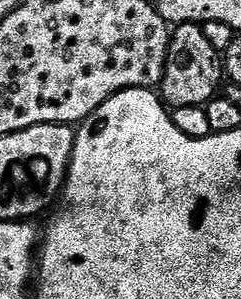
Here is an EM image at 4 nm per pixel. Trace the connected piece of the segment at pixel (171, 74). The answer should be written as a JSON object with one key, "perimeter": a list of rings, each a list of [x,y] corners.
{"perimeter":[[[186,22],[171,30],[171,43],[165,60],[165,72],[161,83],[161,97],[168,107],[206,107],[216,97],[219,81],[225,78],[223,59],[220,51],[205,40],[205,32],[198,22]]]}

